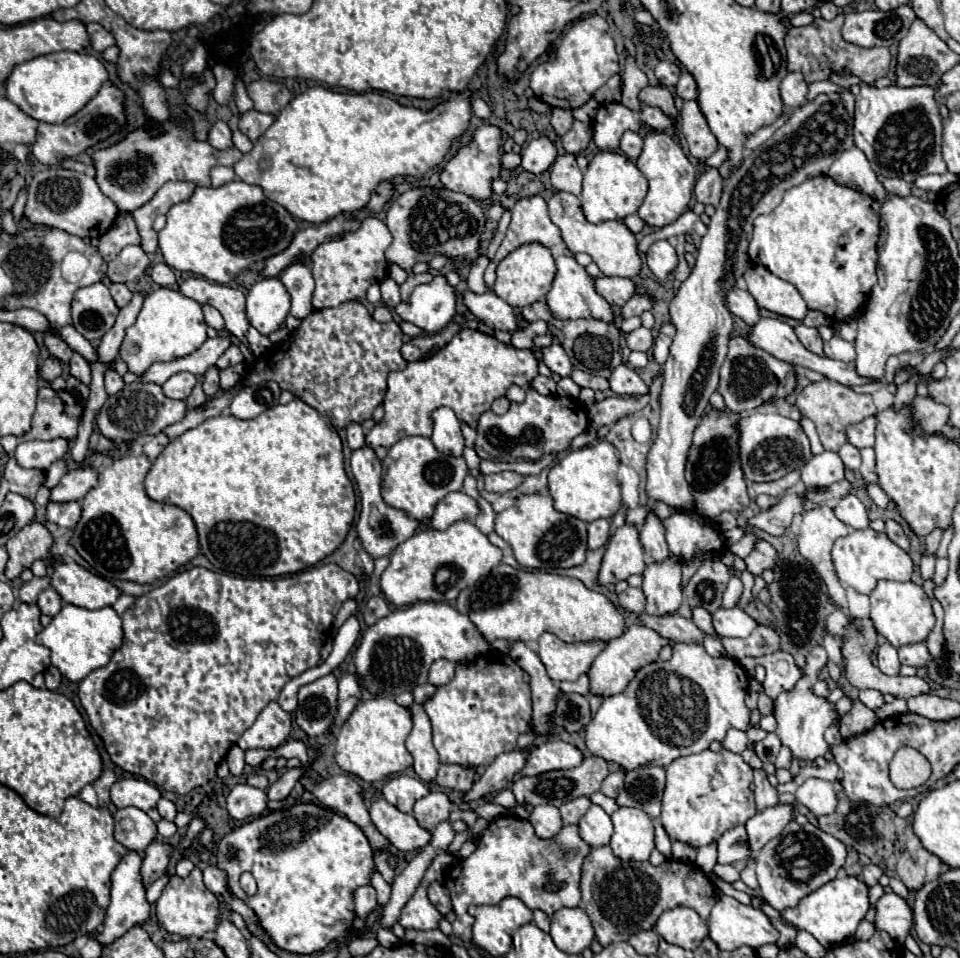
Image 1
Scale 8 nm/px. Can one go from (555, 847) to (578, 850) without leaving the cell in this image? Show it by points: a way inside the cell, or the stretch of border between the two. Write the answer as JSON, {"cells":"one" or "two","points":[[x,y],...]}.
{"cells":"one","points":[[567,846]]}

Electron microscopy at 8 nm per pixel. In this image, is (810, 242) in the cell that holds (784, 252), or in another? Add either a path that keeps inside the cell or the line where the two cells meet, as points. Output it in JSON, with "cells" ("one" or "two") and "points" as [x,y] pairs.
{"cells":"one","points":[[788,250]]}

